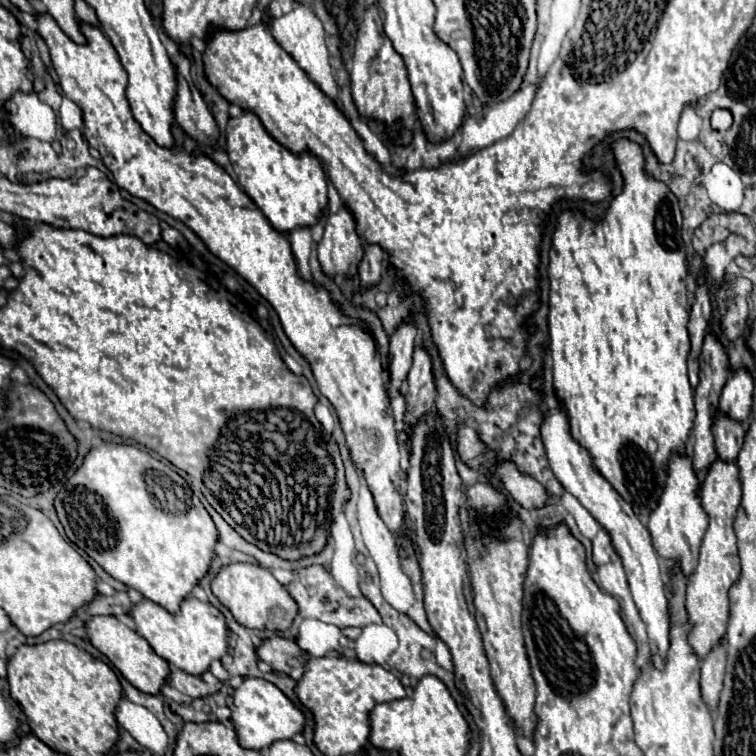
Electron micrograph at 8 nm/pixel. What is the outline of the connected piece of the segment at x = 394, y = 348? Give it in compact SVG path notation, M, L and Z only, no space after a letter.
M400 324L390 338L390 382L386 382L386 392L390 398L400 396L402 382L406 380L412 366L412 352L416 342L416 328L412 324Z

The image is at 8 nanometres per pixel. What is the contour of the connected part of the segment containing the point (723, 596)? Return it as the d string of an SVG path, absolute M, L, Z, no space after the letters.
M718 458L706 474L700 496L704 500L704 512L708 512L708 528L702 538L698 566L688 580L686 614L688 614L688 622L692 624L688 632L688 644L692 652L700 660L704 660L704 656L708 656L708 648L724 640L724 632L728 628L728 588L732 588L732 584L736 582L736 576L740 576L736 530L732 524L732 520L736 518L738 506L740 506L738 466L726 464Z

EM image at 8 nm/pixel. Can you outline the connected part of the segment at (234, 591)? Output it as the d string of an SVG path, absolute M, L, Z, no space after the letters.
M228 564L218 570L210 584L214 596L232 612L236 622L246 628L258 630L286 630L290 628L298 606L288 590L262 566L258 564Z

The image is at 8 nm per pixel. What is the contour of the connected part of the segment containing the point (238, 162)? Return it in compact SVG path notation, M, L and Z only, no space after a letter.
M244 112L240 118L230 118L226 152L230 156L236 182L264 212L274 230L288 234L292 228L300 228L300 224L308 224L308 228L312 228L312 224L320 220L322 210L328 206L328 184L318 158L310 154L292 154L264 130L260 118L252 112Z

